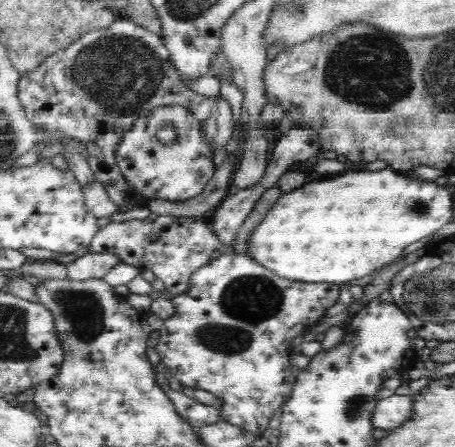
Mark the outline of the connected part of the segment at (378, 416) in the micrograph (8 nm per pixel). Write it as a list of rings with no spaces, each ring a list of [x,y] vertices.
[[[389,396],[379,400],[375,406],[374,424],[375,429],[385,431],[399,428],[403,424],[407,424],[407,420],[411,420],[414,415],[413,396]]]

